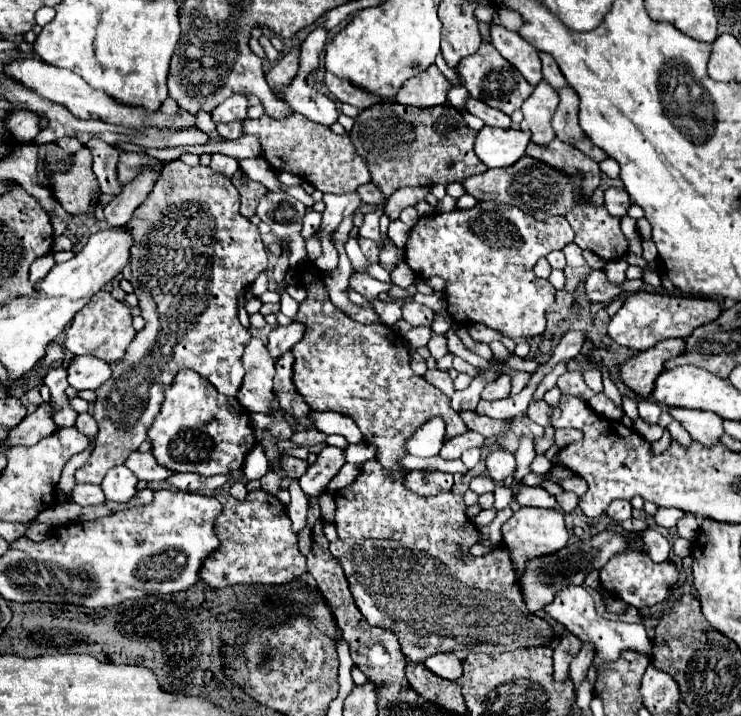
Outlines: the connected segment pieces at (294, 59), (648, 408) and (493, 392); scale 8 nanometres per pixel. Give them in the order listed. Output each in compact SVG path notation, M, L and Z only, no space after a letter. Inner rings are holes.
M300 48L296 50L290 50L288 54L284 54L268 72L266 72L266 82L270 86L270 90L274 94L282 92L290 82L292 78L296 76L298 72L298 64L300 64Z
M640 400L638 402L638 414L640 414L640 418L644 418L650 424L658 422L660 412L662 412L662 408L654 400Z
M500 376L498 380L494 380L484 392L482 392L482 400L502 400L510 394L510 378L508 376Z

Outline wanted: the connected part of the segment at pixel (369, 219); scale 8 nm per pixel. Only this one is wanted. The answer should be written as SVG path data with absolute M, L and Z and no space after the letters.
M372 210L368 214L364 214L364 222L362 226L358 228L358 236L362 238L372 238L372 240L378 240L380 242L380 216L384 214L384 210Z

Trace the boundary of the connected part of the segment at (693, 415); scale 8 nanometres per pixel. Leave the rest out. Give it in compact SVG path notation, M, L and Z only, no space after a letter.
M666 408L666 410L700 444L712 446L714 442L720 442L724 428L722 428L722 418L718 418L716 414L702 412L702 410L678 410L678 408Z

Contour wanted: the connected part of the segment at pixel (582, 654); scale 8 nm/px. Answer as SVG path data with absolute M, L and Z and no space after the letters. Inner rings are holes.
M582 644L582 646L580 646L580 652L574 656L574 660L572 660L572 664L570 664L570 676L572 676L576 688L578 688L580 682L584 680L586 670L590 668L590 662L592 662L592 660L594 660L594 650L590 650L590 646Z

